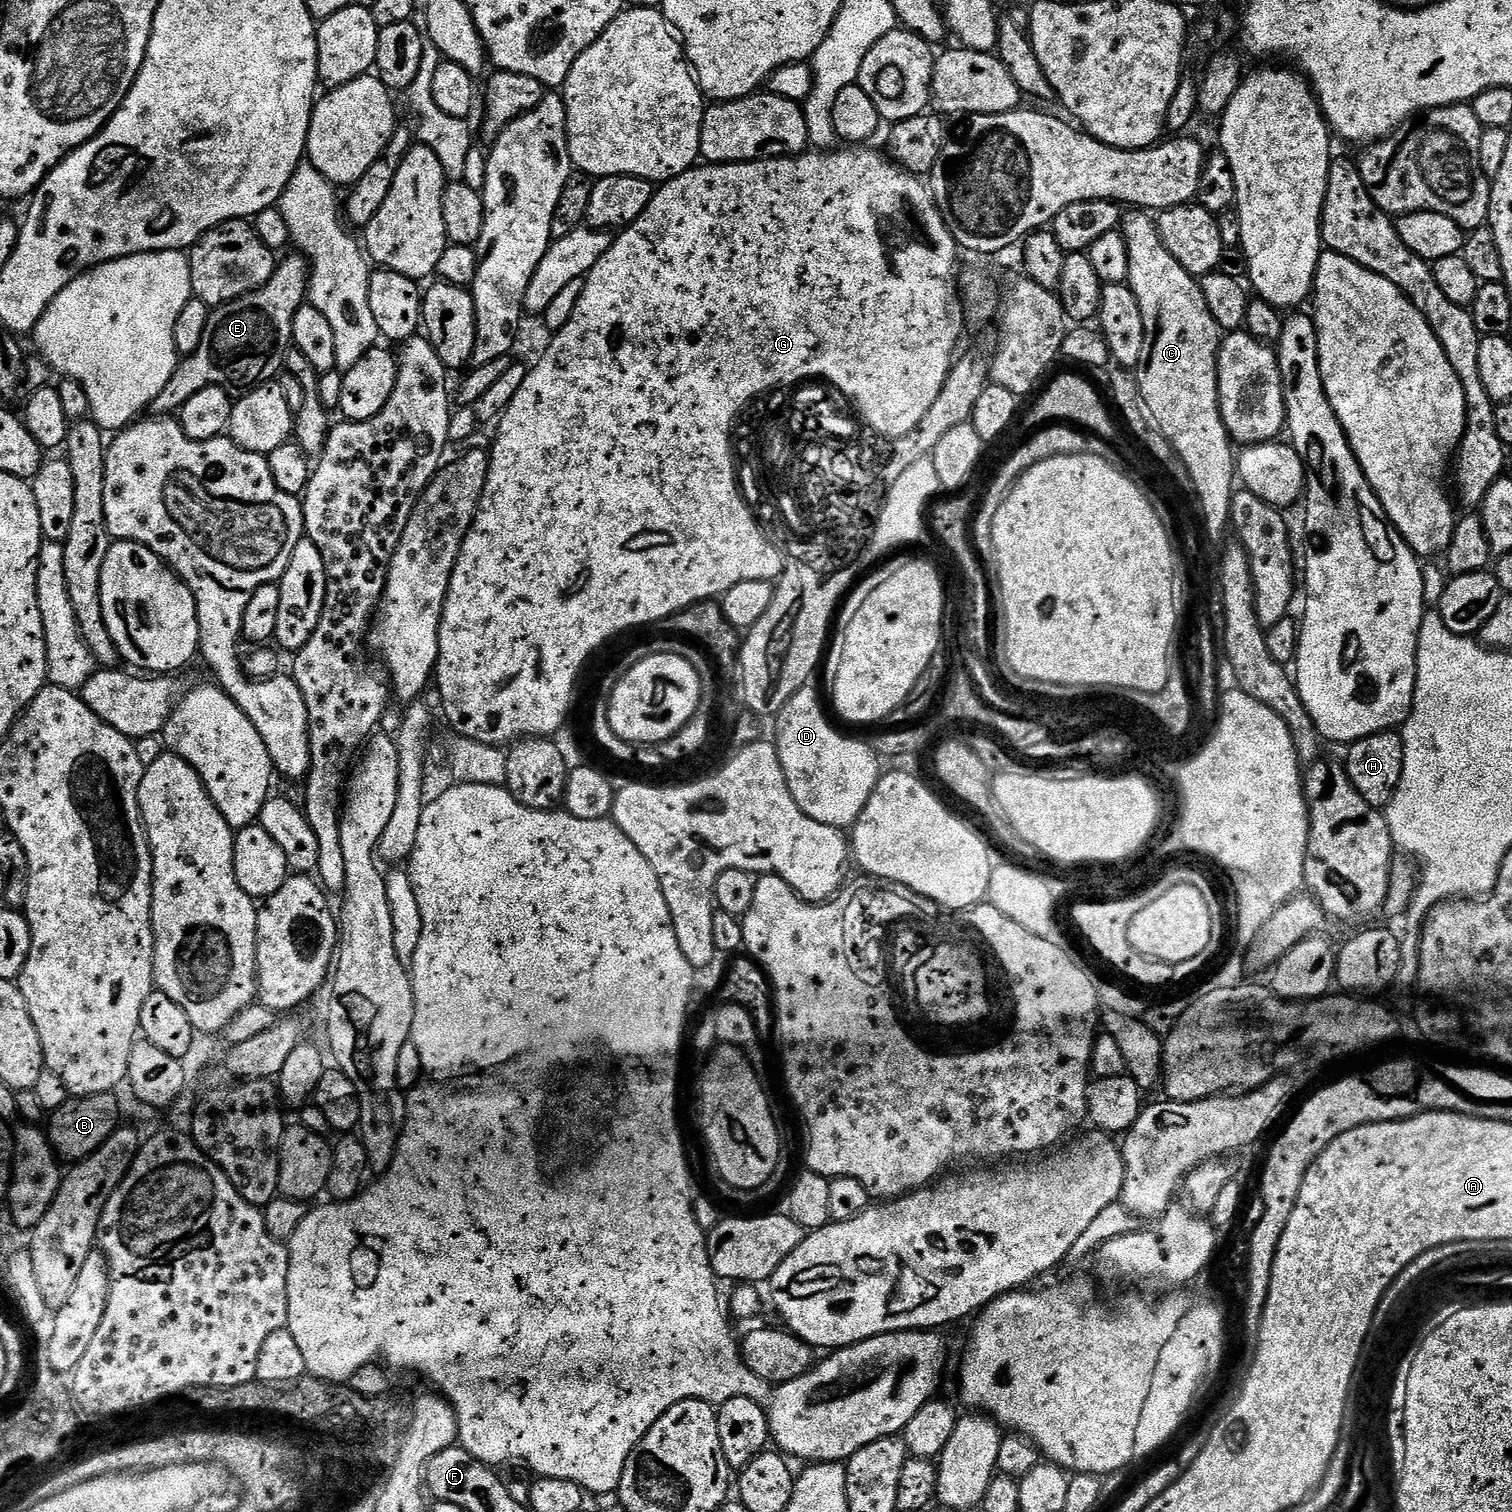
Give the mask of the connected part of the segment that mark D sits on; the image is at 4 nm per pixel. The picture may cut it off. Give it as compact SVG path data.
M812 682L803 684L778 713L774 737L776 753L786 774L790 794L800 809L814 818L814 822L848 830L862 810L866 810L870 794L874 794L882 775L882 760L869 741L867 744L864 740L843 736L824 717L824 708L814 685Z

